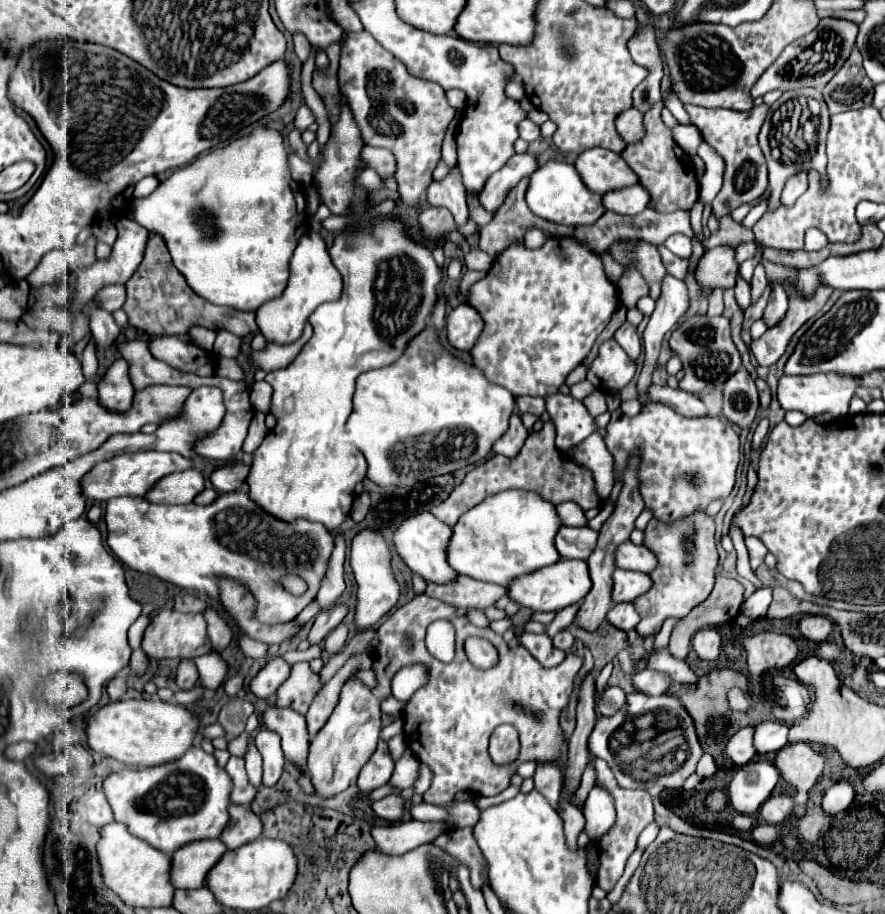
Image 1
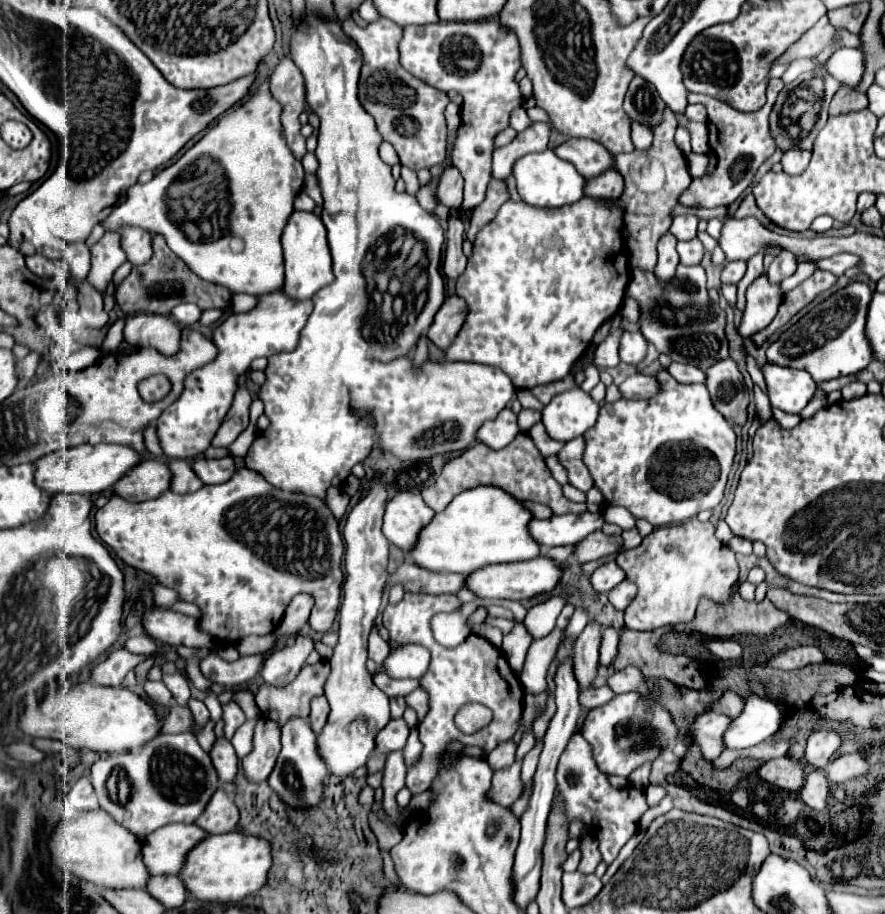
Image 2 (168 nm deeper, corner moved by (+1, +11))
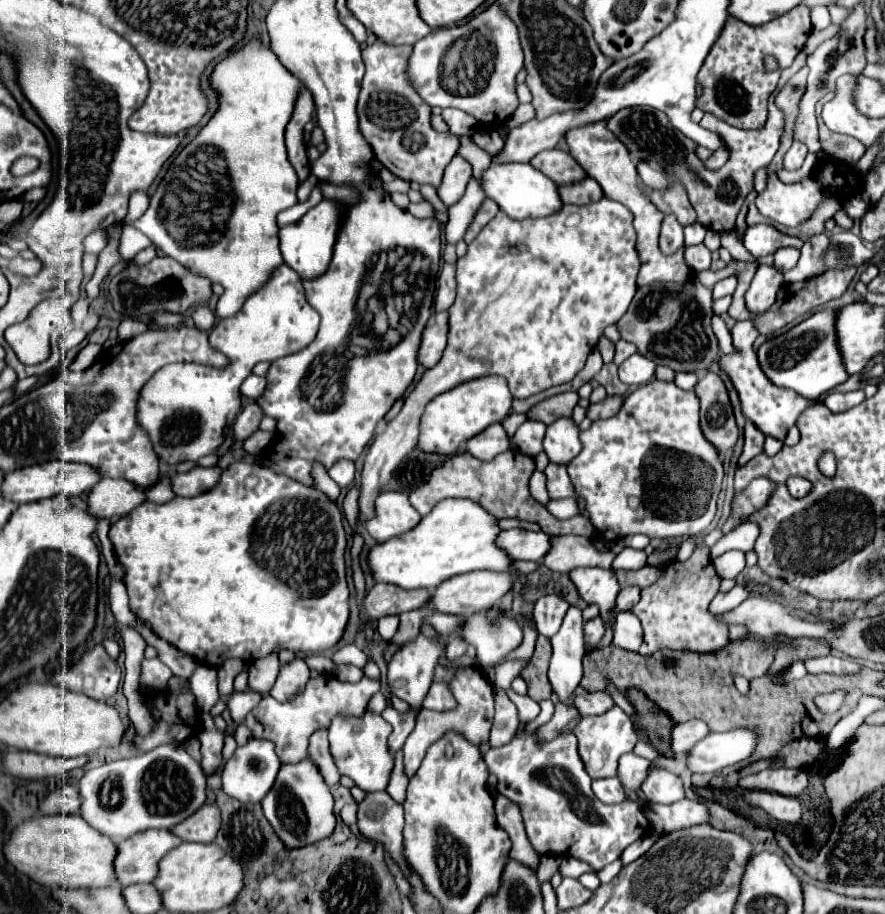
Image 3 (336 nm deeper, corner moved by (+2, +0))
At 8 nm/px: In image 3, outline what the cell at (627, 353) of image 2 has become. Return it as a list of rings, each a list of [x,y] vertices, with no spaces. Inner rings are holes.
[[[632,354],[630,358],[626,358],[620,366],[618,366],[618,374],[620,380],[628,386],[640,386],[640,384],[648,384],[650,378],[654,376],[654,364],[652,360],[644,358],[642,354]]]

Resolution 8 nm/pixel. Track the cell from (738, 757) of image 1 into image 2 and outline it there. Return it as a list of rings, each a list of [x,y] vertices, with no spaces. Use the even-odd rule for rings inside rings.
[[[707,711],[701,717],[697,717],[695,741],[699,743],[705,759],[713,761],[723,753],[723,749],[725,749],[723,735],[725,735],[725,729],[729,729],[729,721],[731,721],[731,717],[717,715],[715,711]]]

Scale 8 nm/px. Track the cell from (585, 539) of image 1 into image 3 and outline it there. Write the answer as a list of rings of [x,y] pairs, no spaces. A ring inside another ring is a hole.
[[[522,528],[502,530],[500,548],[512,556],[512,560],[534,560],[540,562],[550,548],[550,536],[544,532],[528,532]]]

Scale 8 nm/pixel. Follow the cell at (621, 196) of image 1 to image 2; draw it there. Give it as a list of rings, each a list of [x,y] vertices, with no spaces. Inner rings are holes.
[[[611,169],[611,171],[603,173],[601,177],[595,177],[595,179],[587,181],[585,195],[595,197],[595,199],[619,199],[623,189],[625,189],[625,185],[623,185],[621,173]]]

